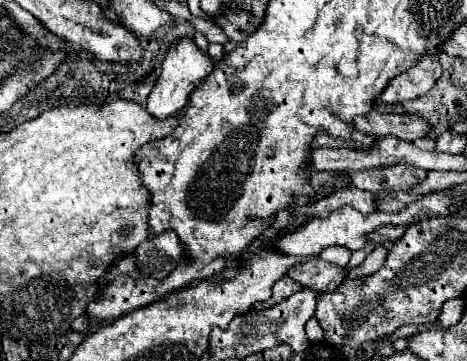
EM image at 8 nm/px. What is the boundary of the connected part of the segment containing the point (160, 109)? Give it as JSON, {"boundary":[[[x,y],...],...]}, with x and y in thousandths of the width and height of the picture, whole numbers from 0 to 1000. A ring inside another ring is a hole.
{"boundary":[[[383,108],[366,125],[353,169],[349,169],[349,197],[345,197],[345,213],[336,224],[336,235],[328,241],[323,263],[315,269],[315,307],[332,324],[332,330],[358,330],[366,319],[375,319],[396,285],[400,285],[400,269],[405,258],[426,241],[439,219],[443,202],[456,197],[456,169],[430,147],[418,125],[413,108]]]}

